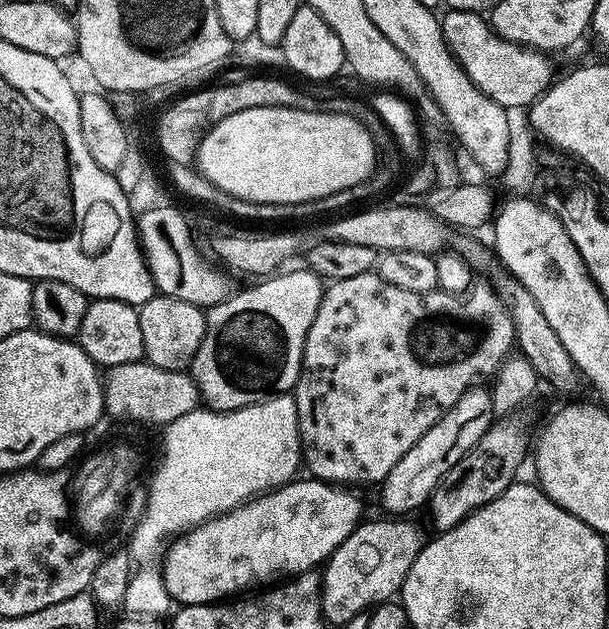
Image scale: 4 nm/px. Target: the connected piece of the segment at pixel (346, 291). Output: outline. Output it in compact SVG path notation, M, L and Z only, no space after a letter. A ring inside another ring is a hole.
M370 272L350 279L330 281L324 287L321 303L315 312L315 320L311 320L311 328L307 332L301 374L297 378L295 387L303 462L307 470L309 466L310 472L313 473L310 475L316 481L346 488L358 488L357 486L365 486L368 482L374 482L374 484L384 482L387 472L391 472L391 468L395 468L395 464L399 464L399 460L403 460L403 456L407 456L407 452L411 452L411 448L419 444L422 436L452 408L455 400L463 396L463 392L474 389L480 383L477 382L480 378L489 380L496 375L497 369L505 363L506 358L510 357L515 346L513 321L492 285L476 286L464 290L461 294L446 294L440 288L420 294L407 292L407 288L395 288L395 284L387 284L378 274Z

